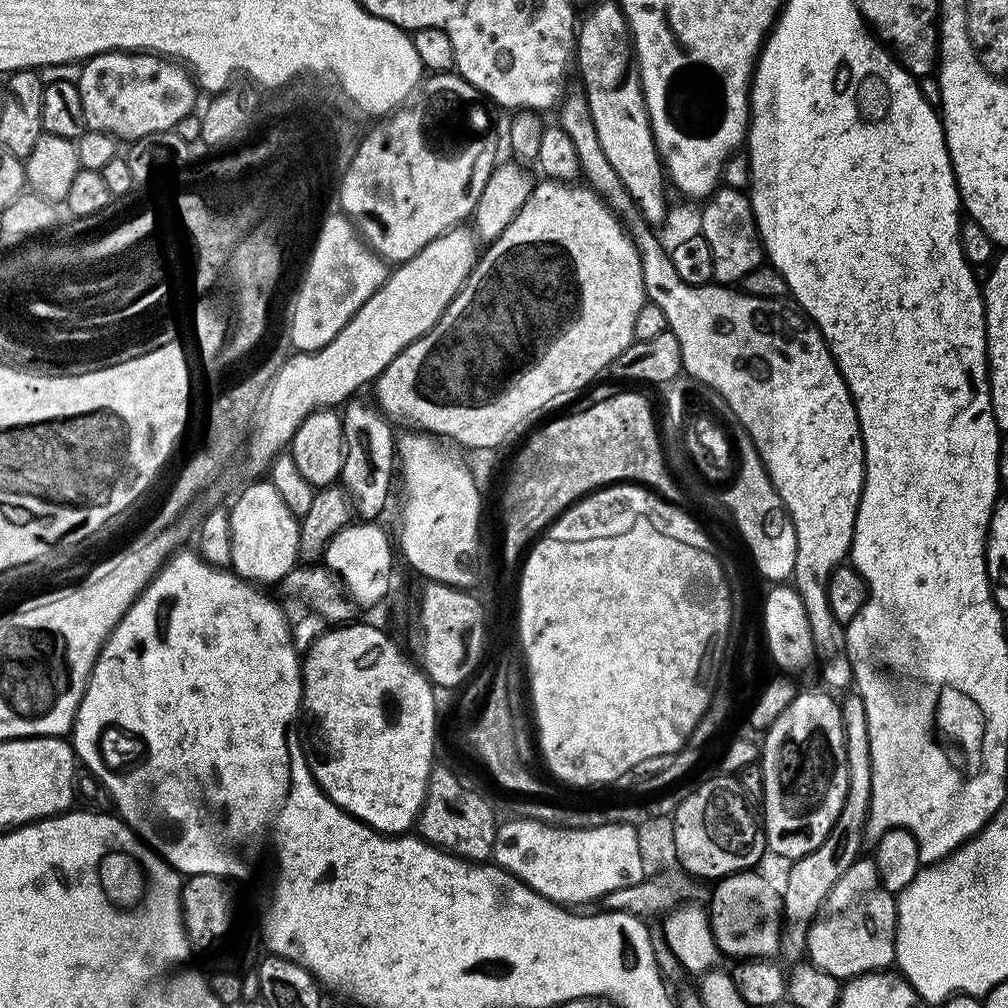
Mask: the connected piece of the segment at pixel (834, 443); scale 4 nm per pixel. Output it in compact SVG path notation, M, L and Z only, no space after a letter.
M569 91L558 105L559 126L562 130L566 130L566 134L570 134L570 139L574 142L574 150L578 150L583 179L607 200L621 221L632 220L630 235L640 252L644 295L651 303L662 306L662 314L666 314L669 329L681 344L683 371L691 379L705 384L719 394L722 403L730 406L730 410L754 442L764 468L768 471L770 482L778 498L782 498L784 509L788 511L788 517L792 520L796 531L794 587L802 598L802 606L806 606L806 618L810 618L810 634L814 638L818 669L820 668L820 676L825 684L823 687L833 693L840 691L843 693L851 689L854 684L852 663L848 657L848 633L845 625L840 624L838 618L834 616L828 591L832 576L835 575L837 568L849 559L852 550L854 522L858 514L860 495L864 489L864 443L856 407L850 390L838 370L836 359L828 349L828 343L824 341L819 328L795 303L785 302L780 298L771 300L754 298L746 295L743 290L733 290L731 287L717 286L715 283L690 286L682 282L682 278L678 278L672 265L671 255L660 245L659 238L652 233L655 231L642 219L630 194L626 194L618 174L614 174L606 154L602 154L598 134L594 134L594 122L590 118L588 99L585 98L583 91L571 92Z

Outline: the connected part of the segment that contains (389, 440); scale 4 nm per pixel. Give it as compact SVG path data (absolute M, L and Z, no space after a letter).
M352 398L343 405L344 421L344 465L340 471L339 483L352 502L355 515L361 521L372 522L376 515L388 504L388 495L392 492L392 471L398 468L396 436L393 425L387 416L376 407L361 398Z

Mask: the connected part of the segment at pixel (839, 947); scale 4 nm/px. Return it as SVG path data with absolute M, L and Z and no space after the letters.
M857 858L834 882L824 905L808 927L807 959L813 966L841 982L867 972L883 972L893 967L896 958L897 897L882 886L871 859Z

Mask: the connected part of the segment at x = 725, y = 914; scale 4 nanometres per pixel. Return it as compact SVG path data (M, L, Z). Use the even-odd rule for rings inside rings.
M751 871L736 872L715 881L712 901L706 905L708 924L719 951L732 958L772 958L782 948L782 916L760 889L760 880Z

